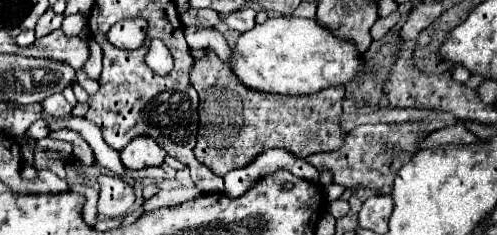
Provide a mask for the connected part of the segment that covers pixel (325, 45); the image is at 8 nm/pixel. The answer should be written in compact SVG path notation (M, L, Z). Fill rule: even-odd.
M271 17L263 25L241 33L231 57L229 71L241 85L271 95L311 95L329 85L347 85L363 69L363 59L353 49L325 33L317 21L297 17Z

